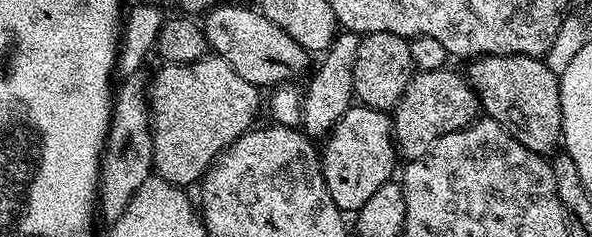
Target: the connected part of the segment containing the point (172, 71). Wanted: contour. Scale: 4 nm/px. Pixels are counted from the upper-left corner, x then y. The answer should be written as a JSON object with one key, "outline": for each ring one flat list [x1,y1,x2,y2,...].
{"outline":[[206,57,194,63,170,63,162,68,157,76,152,76,149,89,149,109,153,117,153,165,156,174,168,183,196,184,222,151,226,151,258,122,257,114,263,111,263,95,251,81,243,81,243,77,239,77,239,73,235,73,235,69,231,69,231,65,220,57]]}

